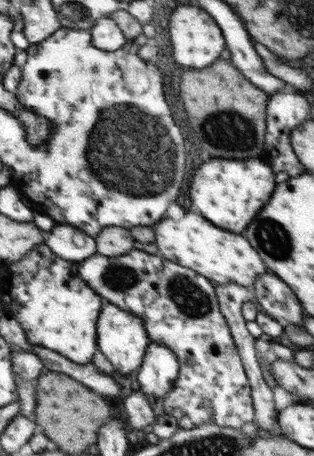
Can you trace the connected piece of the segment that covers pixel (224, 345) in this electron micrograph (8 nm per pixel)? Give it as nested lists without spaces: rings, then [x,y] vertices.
[[[133,249],[121,257],[105,257],[97,252],[97,255],[83,261],[79,269],[83,279],[87,279],[86,282],[91,283],[91,287],[95,287],[95,291],[102,295],[105,301],[109,300],[124,310],[141,316],[152,341],[165,344],[178,356],[181,365],[180,375],[174,389],[164,399],[163,407],[165,413],[178,419],[181,428],[191,429],[204,423],[216,423],[244,431],[252,438],[260,434],[250,378],[238,344],[235,343],[230,323],[222,312],[216,283],[198,271],[139,249]]]

